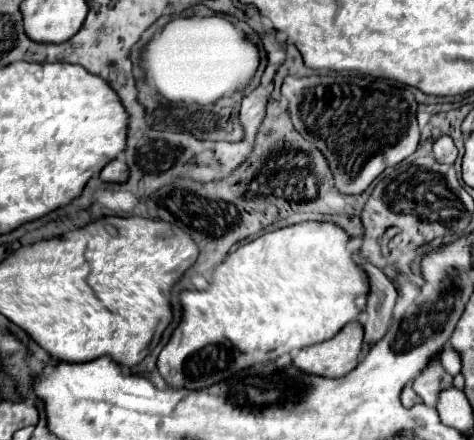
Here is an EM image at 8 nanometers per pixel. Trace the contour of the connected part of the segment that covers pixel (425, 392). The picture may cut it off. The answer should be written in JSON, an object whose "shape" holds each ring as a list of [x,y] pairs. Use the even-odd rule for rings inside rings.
{"shape":[[[436,355],[432,357],[432,361],[428,361],[428,369],[424,369],[420,377],[416,377],[416,381],[412,383],[412,389],[422,399],[424,405],[434,407],[436,397],[440,395],[440,389],[448,389],[448,385],[452,385],[452,377],[444,373],[440,365],[440,355]]]}

